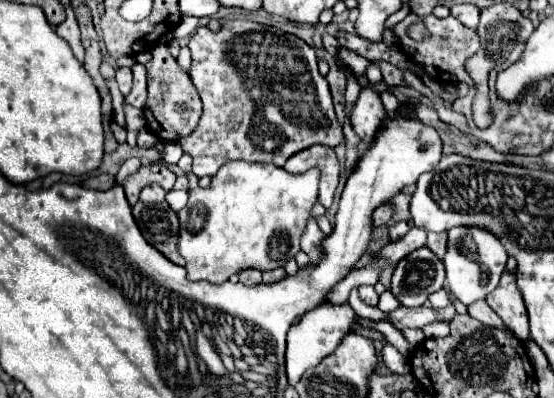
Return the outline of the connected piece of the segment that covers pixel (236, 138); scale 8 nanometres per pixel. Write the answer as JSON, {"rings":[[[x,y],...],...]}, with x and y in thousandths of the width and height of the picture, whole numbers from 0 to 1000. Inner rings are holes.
{"rings":[[[413,50],[395,80],[381,80],[359,65],[341,101],[345,126],[345,201],[366,256],[366,286],[356,322],[327,352],[338,387],[348,392],[348,437],[388,442],[392,427],[417,402],[442,407],[478,407],[504,422],[514,417],[518,397],[558,372],[558,367],[594,367],[608,372],[623,362],[623,337],[601,276],[601,251],[590,201],[572,176],[569,126],[543,95],[518,85],[493,65],[475,65],[449,50]],[[442,161],[486,161],[486,171],[468,166],[442,176]]]}

